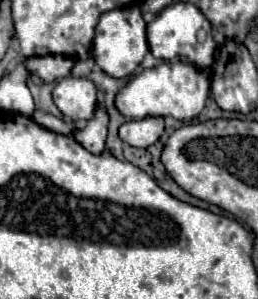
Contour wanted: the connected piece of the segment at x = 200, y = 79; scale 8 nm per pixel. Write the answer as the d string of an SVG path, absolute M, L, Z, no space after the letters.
M161 63L159 67L137 73L129 81L129 85L117 93L115 105L119 113L131 119L173 117L179 121L191 121L203 111L207 95L209 95L209 71L199 73L193 65L187 63Z

